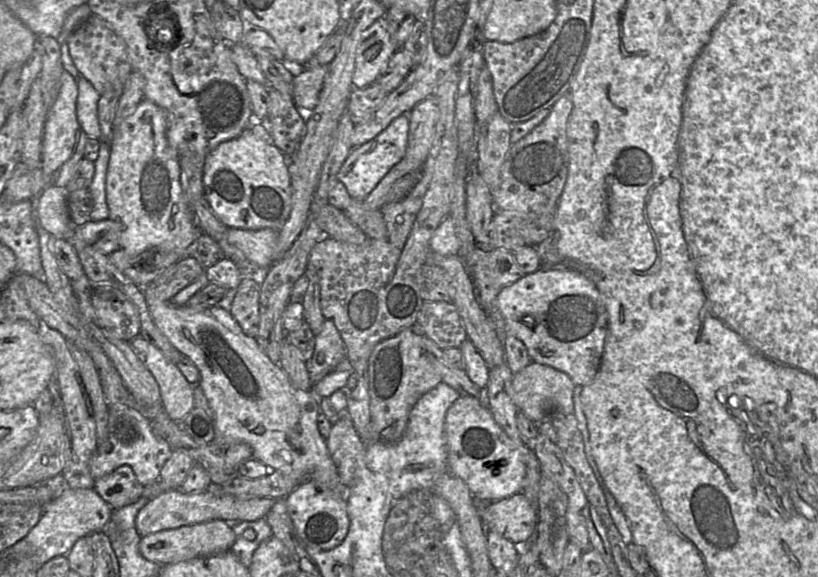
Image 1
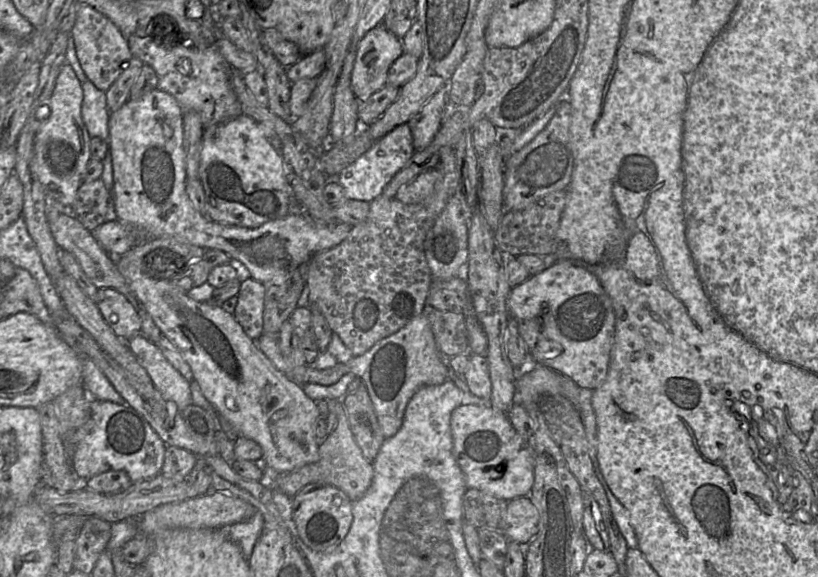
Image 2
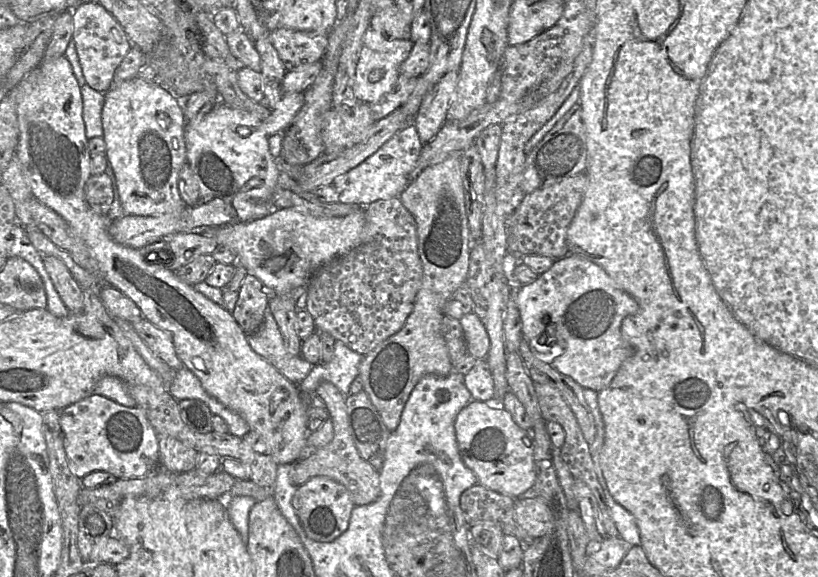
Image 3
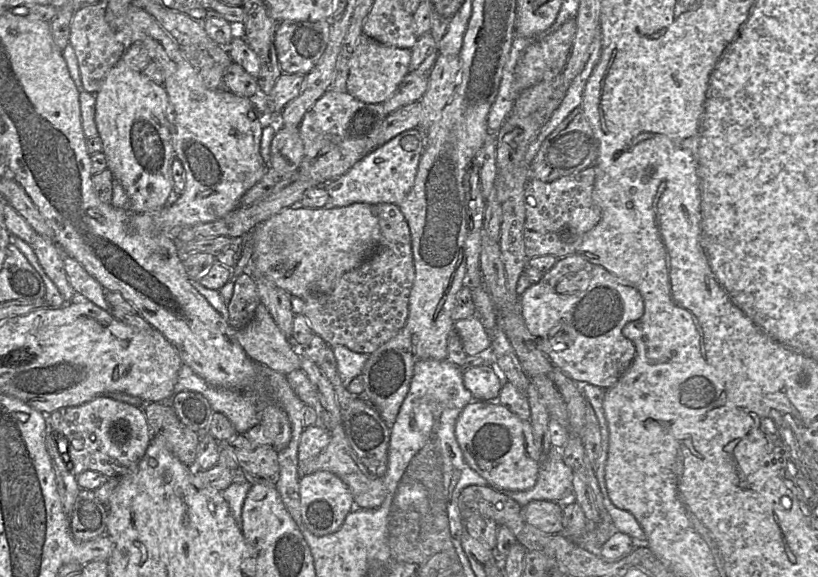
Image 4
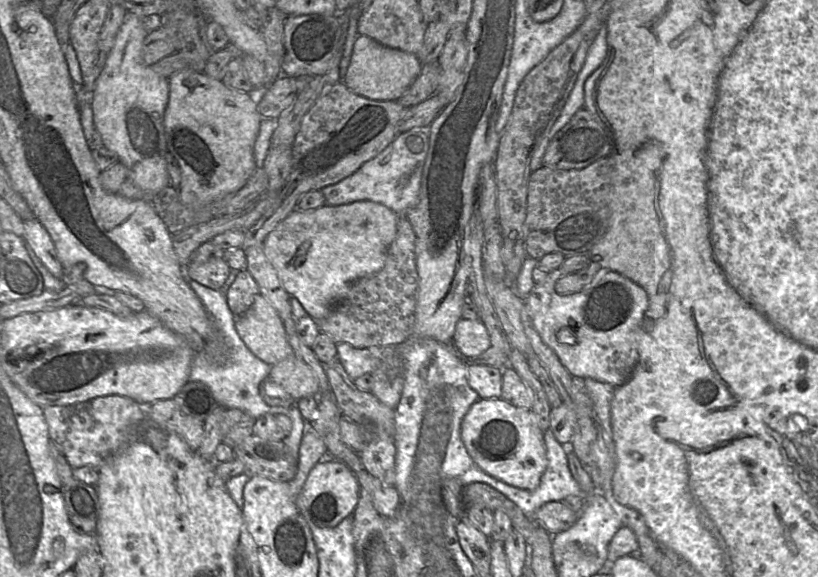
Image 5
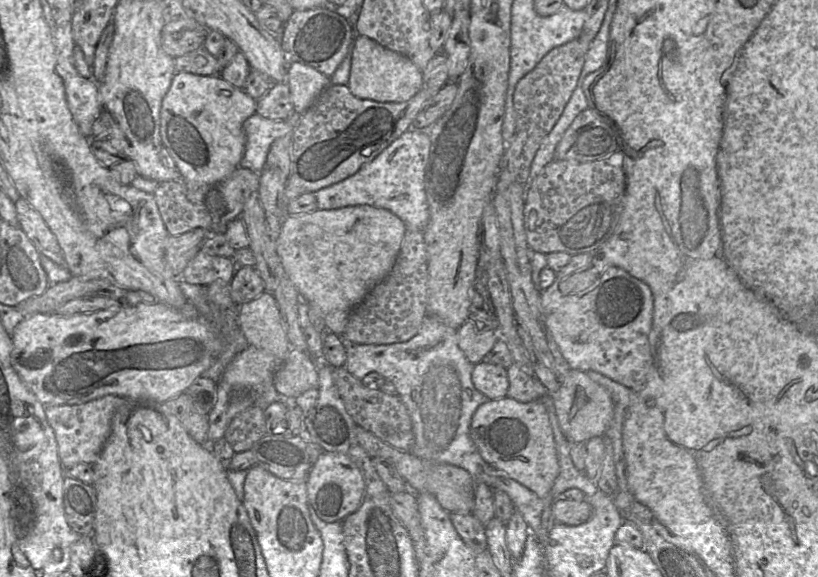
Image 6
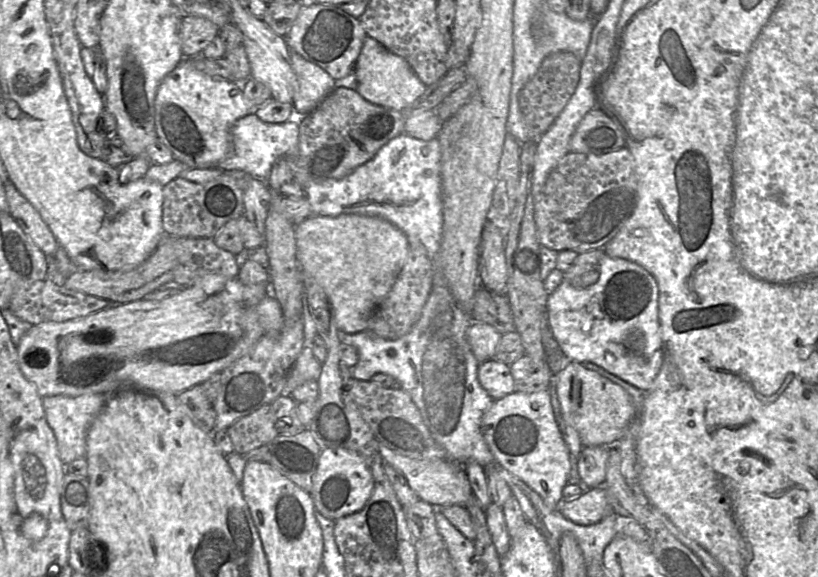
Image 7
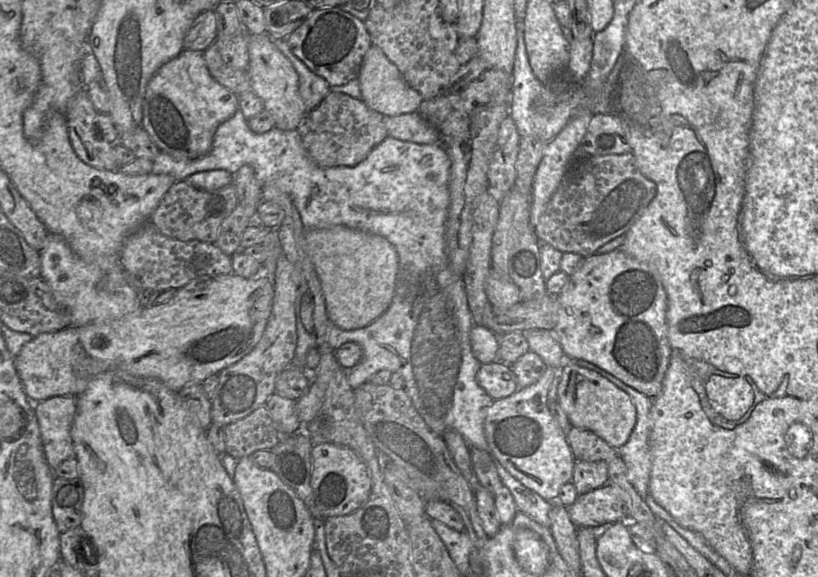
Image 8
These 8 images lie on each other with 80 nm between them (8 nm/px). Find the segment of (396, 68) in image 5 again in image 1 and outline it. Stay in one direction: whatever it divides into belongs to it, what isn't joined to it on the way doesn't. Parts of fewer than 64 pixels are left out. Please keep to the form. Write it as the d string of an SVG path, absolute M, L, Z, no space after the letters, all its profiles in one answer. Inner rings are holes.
M385 17L367 28L357 46L352 77L353 89L372 85L386 70L391 57L398 49L388 31Z

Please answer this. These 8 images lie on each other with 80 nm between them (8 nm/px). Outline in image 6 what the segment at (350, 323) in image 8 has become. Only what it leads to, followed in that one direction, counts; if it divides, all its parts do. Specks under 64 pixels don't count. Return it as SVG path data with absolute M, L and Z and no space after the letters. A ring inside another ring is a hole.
M366 204L316 209L286 216L276 250L284 271L308 306L320 312L328 331L340 335L352 309L390 273L406 228L391 211Z

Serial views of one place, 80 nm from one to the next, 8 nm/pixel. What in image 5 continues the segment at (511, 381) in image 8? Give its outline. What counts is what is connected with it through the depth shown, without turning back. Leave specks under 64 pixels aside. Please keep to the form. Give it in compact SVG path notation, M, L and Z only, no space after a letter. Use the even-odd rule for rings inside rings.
M468 365L468 382L480 399L500 399L503 369L488 365Z

